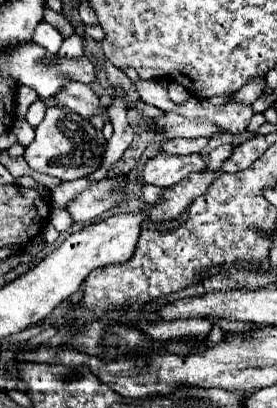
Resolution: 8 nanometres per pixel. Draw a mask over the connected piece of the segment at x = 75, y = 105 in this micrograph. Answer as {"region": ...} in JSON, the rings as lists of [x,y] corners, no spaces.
{"region":[[[68,83],[60,95],[56,95],[56,101],[60,107],[66,107],[86,119],[92,115],[100,115],[106,121],[110,121],[106,107],[100,103],[100,97],[84,83]]]}

